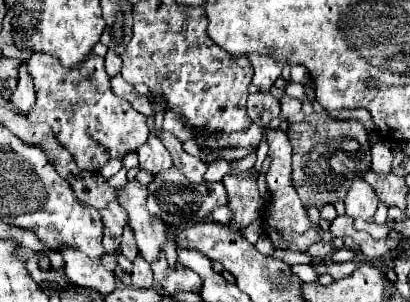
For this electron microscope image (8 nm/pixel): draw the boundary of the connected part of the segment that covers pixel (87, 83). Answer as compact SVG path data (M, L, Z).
M34 53L26 63L36 87L36 103L26 117L32 123L50 125L60 145L74 155L80 169L100 171L106 161L122 159L148 139L146 117L112 93L102 57L90 53L76 69L64 69L56 57L44 53Z

